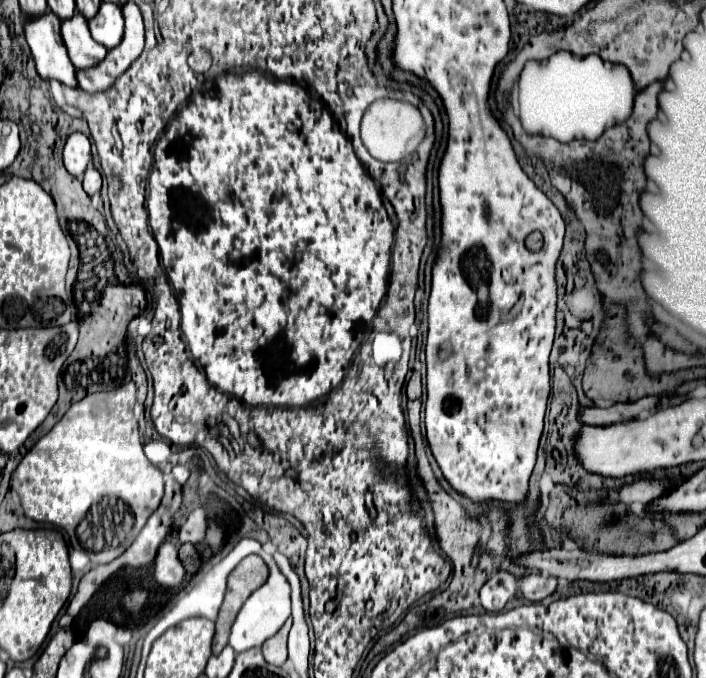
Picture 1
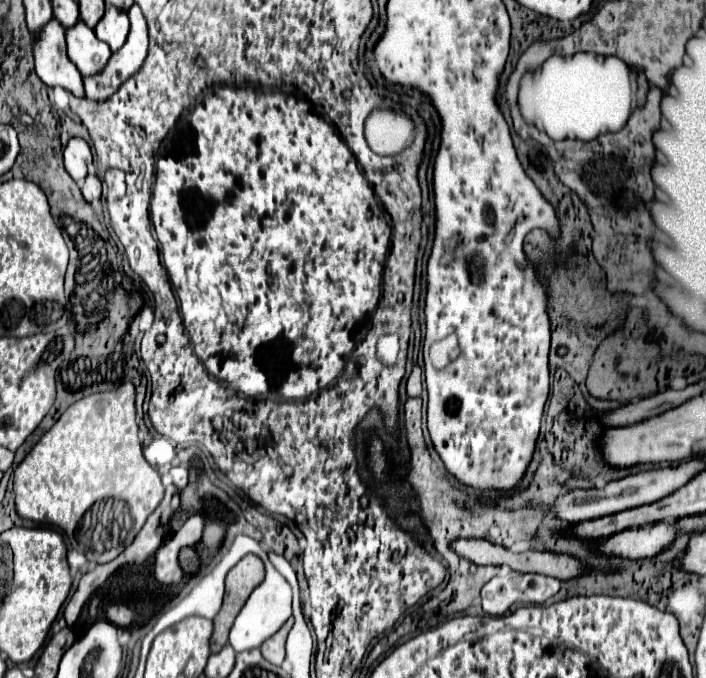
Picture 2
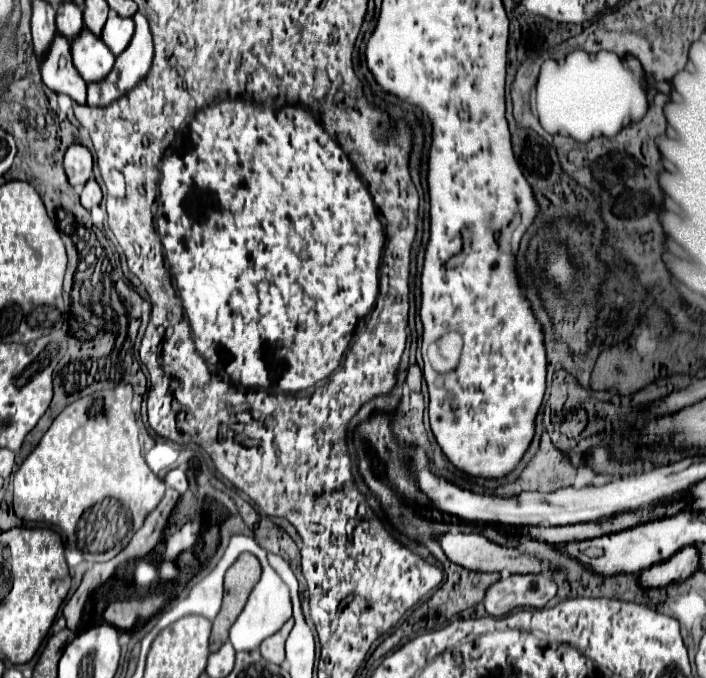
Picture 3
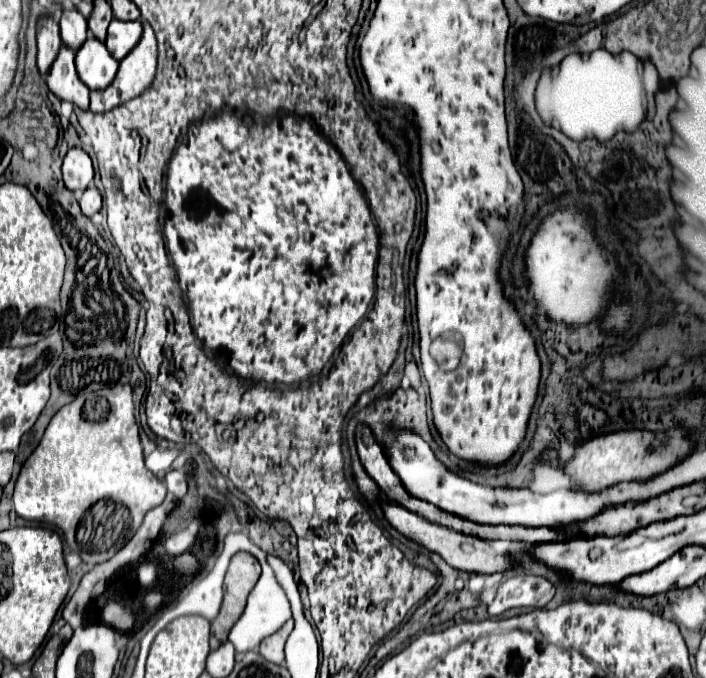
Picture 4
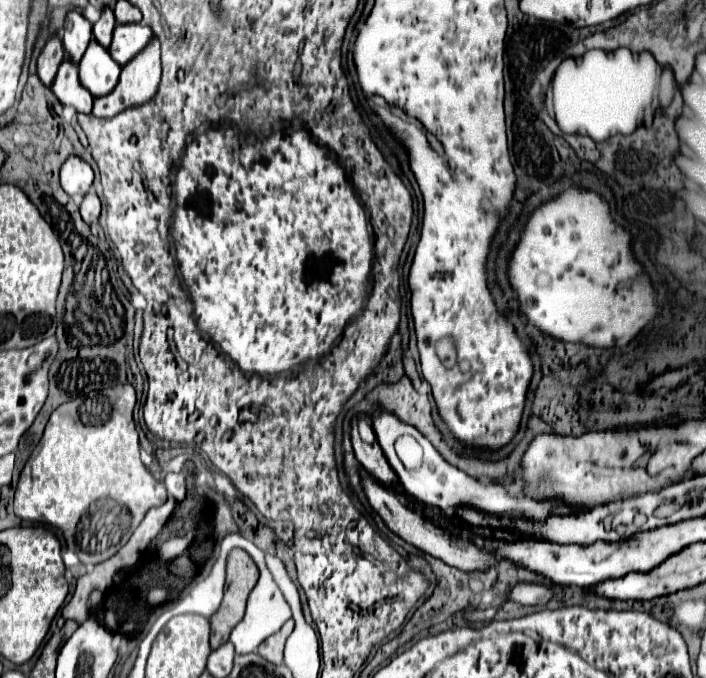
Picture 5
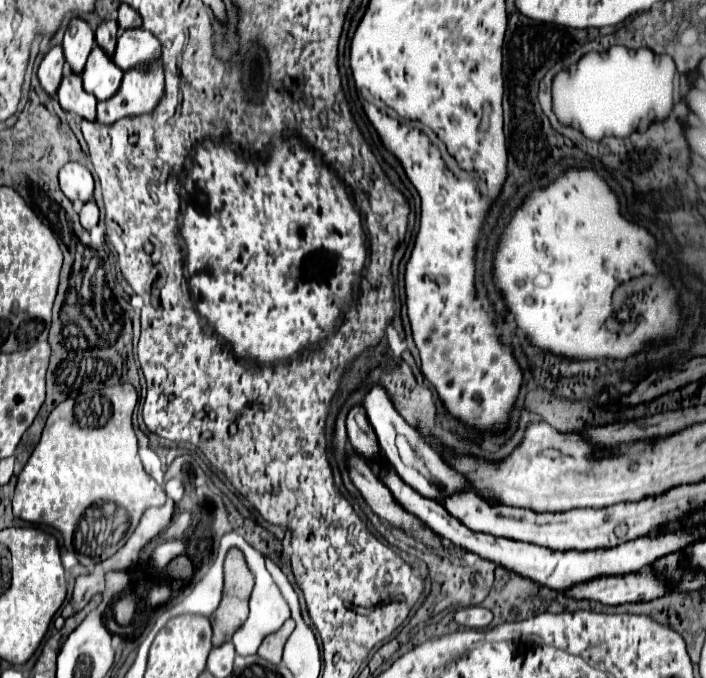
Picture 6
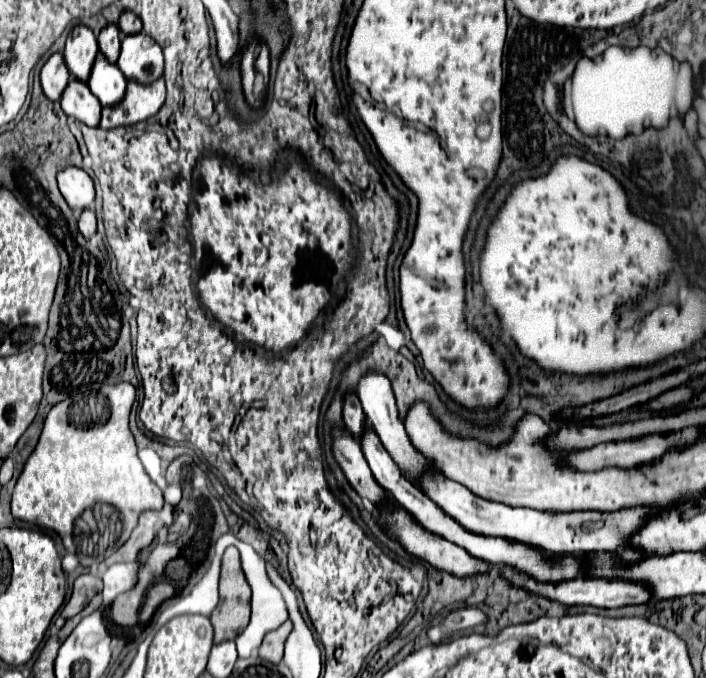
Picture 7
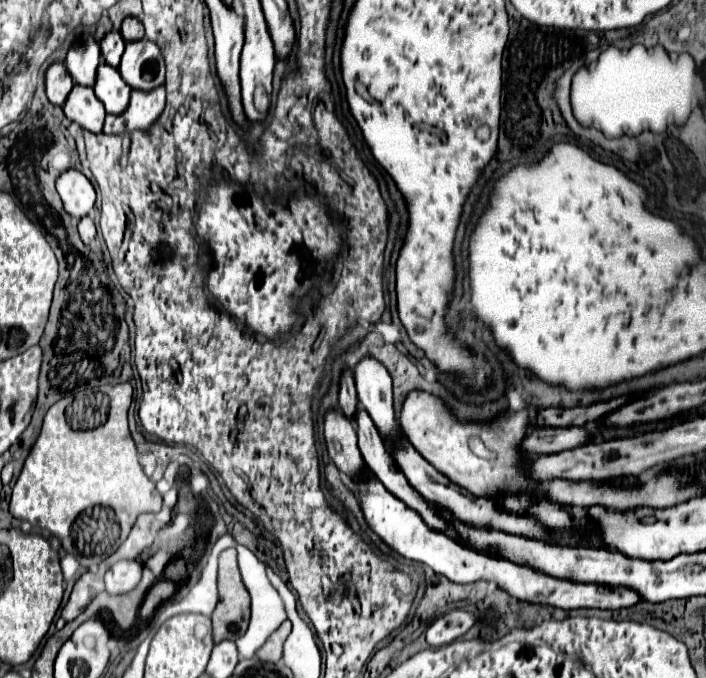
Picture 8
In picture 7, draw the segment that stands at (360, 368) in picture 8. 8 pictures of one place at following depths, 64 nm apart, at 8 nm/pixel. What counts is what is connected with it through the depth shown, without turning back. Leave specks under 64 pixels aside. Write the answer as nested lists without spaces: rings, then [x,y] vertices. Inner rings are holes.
[[[366,372],[366,374],[362,374],[362,378],[358,380],[358,398],[362,402],[362,408],[364,408],[364,414],[366,414],[368,422],[370,422],[370,426],[376,430],[376,434],[378,434],[380,442],[384,444],[384,448],[394,458],[394,462],[400,466],[404,476],[414,482],[424,472],[424,468],[428,468],[432,464],[412,446],[412,442],[410,442],[410,438],[408,438],[406,430],[404,430],[402,418],[398,416],[392,386],[388,384],[388,378],[382,372]]]

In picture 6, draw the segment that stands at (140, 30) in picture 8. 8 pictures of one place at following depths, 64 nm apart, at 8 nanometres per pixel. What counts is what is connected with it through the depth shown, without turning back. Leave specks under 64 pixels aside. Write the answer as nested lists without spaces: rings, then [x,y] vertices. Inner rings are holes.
[[[122,4],[120,10],[118,10],[118,26],[122,30],[140,28],[142,26],[142,18],[140,18],[140,14],[134,8],[130,8],[128,4]]]

